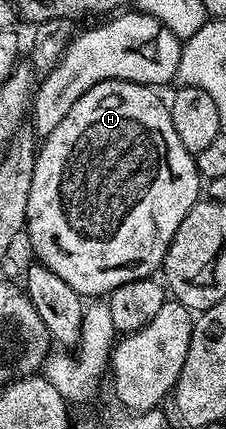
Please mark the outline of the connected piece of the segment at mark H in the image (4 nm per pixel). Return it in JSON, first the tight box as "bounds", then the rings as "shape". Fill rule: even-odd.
{"bounds":[24,80,203,298],"shape":[[[108,80],[99,82],[83,94],[67,110],[67,118],[55,126],[55,130],[49,132],[45,137],[45,145],[40,145],[35,162],[35,174],[31,174],[31,194],[27,194],[27,214],[25,215],[24,231],[29,232],[29,244],[33,247],[36,259],[47,270],[59,274],[71,290],[75,290],[83,298],[101,298],[106,294],[114,292],[123,282],[135,282],[136,280],[147,280],[154,275],[153,272],[165,263],[165,255],[171,246],[171,238],[175,238],[175,230],[179,230],[179,222],[187,218],[187,210],[195,206],[203,192],[203,181],[197,173],[197,162],[194,153],[179,142],[179,134],[175,134],[175,124],[171,122],[171,114],[166,101],[156,96],[154,89],[148,84],[136,84],[130,80]]]}

